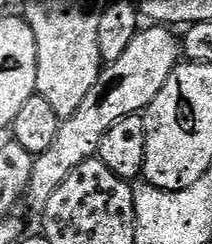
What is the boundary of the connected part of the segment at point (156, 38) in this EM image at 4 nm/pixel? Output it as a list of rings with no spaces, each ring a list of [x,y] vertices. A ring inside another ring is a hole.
[[[153,23],[148,27],[150,29],[145,29],[145,27],[138,28],[135,39],[131,39],[127,51],[123,51],[123,55],[119,55],[119,59],[108,62],[102,68],[95,87],[91,87],[91,91],[87,94],[87,99],[83,99],[83,103],[79,103],[75,115],[62,120],[59,127],[59,135],[55,135],[55,143],[51,143],[51,147],[47,151],[36,154],[27,197],[28,200],[33,200],[37,207],[44,206],[45,201],[51,198],[55,189],[67,179],[67,175],[70,175],[73,168],[85,160],[97,157],[97,148],[99,143],[103,143],[103,135],[107,135],[107,131],[111,131],[111,127],[115,127],[115,123],[119,123],[119,119],[127,119],[128,117],[144,114],[145,108],[155,99],[155,95],[159,95],[159,91],[163,91],[163,83],[167,83],[167,79],[173,74],[175,67],[182,60],[183,45],[179,40],[178,34],[177,37],[173,34],[176,32],[172,28],[166,27],[161,23]]]

